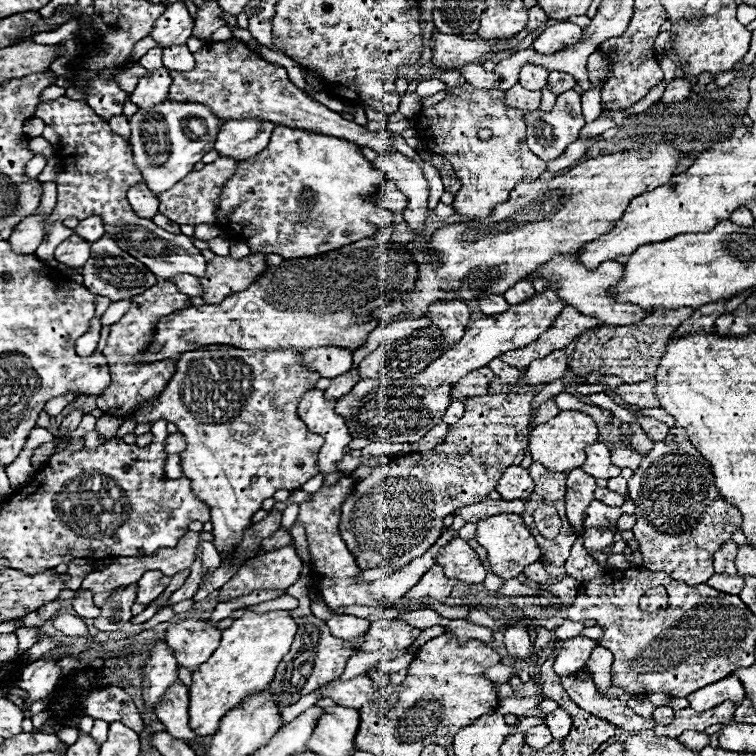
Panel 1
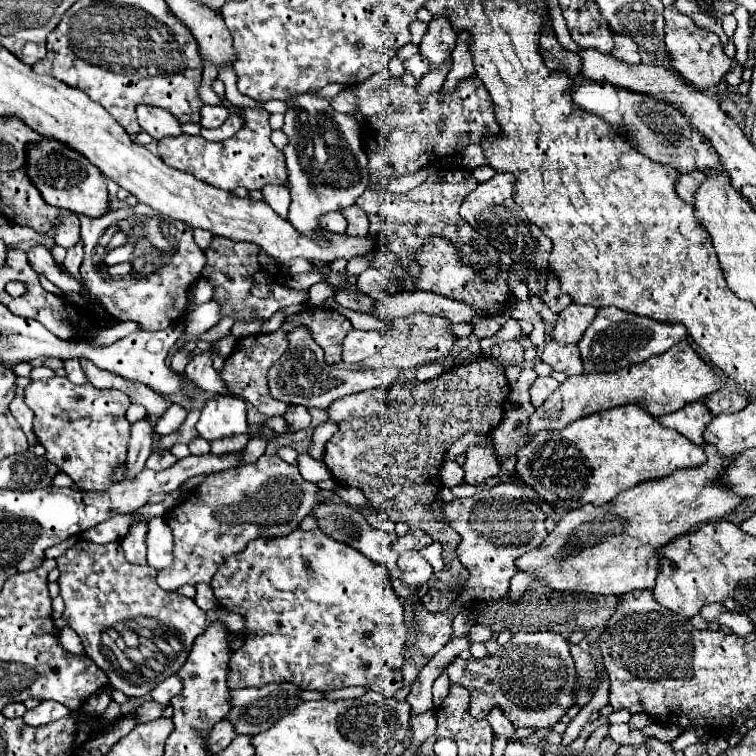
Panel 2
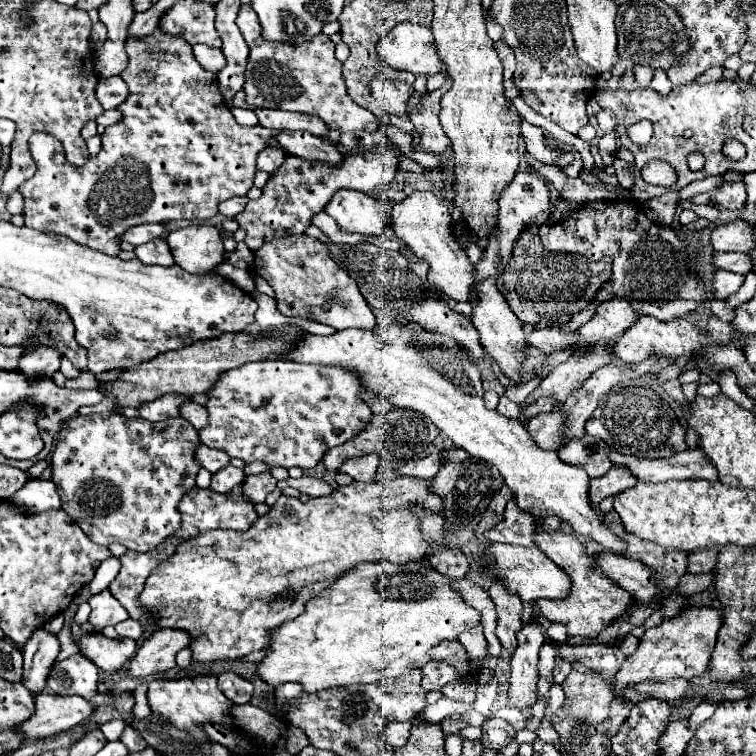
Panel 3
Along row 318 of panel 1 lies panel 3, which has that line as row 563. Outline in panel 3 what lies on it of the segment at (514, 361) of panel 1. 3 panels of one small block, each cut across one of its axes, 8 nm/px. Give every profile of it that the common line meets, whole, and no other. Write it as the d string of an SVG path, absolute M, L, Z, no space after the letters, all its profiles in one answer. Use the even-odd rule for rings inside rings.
M542 522L540 528L534 534L534 544L556 564L560 566L568 578L570 578L570 594L562 600L538 600L538 608L540 612L550 620L550 622L560 622L566 626L570 636L584 636L584 638L594 638L600 630L604 630L604 626L608 626L608 622L612 622L612 618L616 618L616 614L620 614L620 610L628 610L628 606L632 606L632 596L620 588L616 582L612 582L610 578L606 578L600 570L592 568L590 562L594 562L588 554L584 544L568 532L556 530L556 532L546 532Z

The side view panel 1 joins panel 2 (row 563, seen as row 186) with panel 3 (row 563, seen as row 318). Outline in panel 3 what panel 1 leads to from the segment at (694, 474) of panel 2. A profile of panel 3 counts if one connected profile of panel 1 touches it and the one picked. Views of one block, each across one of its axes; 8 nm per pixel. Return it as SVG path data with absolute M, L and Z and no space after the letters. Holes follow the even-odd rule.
M374 562L374 564L358 564L356 568L348 570L344 576L340 576L328 590L324 590L324 594L318 594L316 598L308 600L306 602L306 610L304 614L300 614L296 620L288 620L284 624L280 624L276 630L270 632L272 640L270 644L266 646L268 654L258 662L256 666L256 674L260 676L260 680L264 680L266 684L270 686L280 686L284 682L298 682L302 684L302 690L304 692L318 692L318 690L324 690L324 688L336 688L336 686L350 686L350 684L372 684L372 682L380 682L380 680L386 680L386 678L396 678L396 676L402 676L402 674L408 674L410 672L410 666L412 664L418 664L418 666L424 666L428 662L428 650L438 646L440 642L444 640L458 640L458 636L466 630L466 628L472 628L472 626L478 626L480 624L480 614L468 606L460 594L456 590L450 588L450 582L452 578L444 576L444 574L436 574L436 570L424 570L422 566L418 564L406 564L406 566L400 566L400 564L392 564L392 562Z

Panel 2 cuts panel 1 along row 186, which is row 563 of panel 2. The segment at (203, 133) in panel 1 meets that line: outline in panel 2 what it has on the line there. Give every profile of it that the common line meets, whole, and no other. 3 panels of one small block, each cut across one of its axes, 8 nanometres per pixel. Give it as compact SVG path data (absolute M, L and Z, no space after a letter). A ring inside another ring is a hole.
M152 518L148 522L146 532L146 546L148 546L148 566L162 570L172 562L172 532L164 518Z

